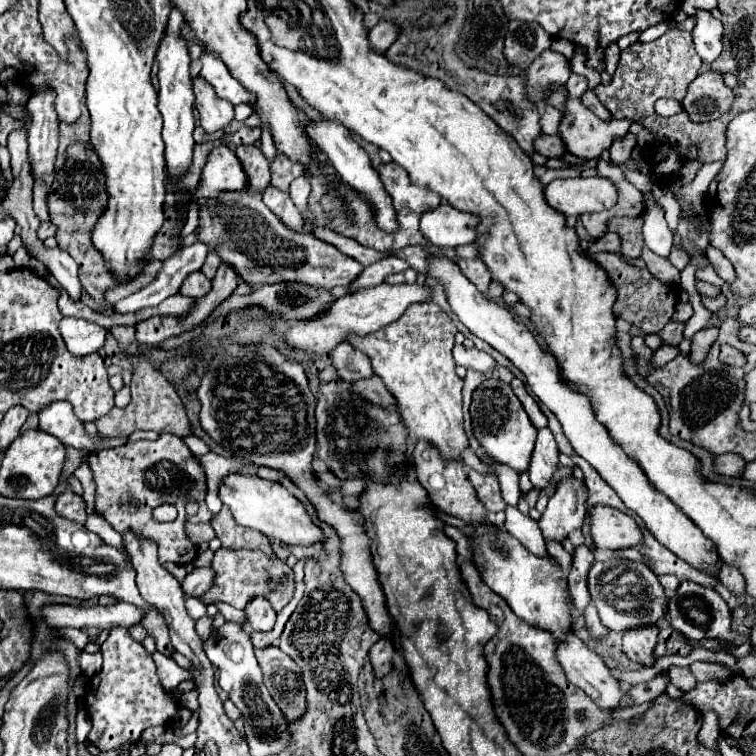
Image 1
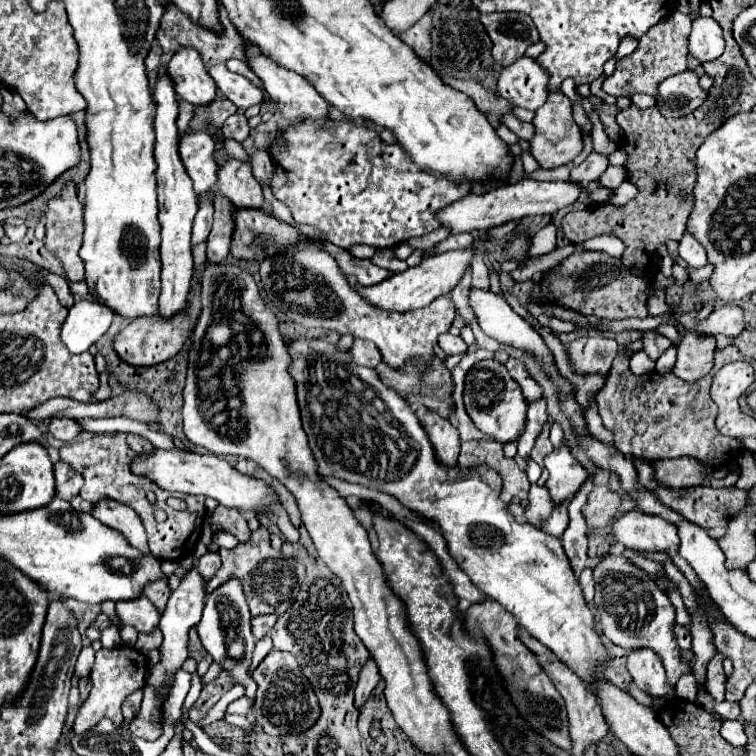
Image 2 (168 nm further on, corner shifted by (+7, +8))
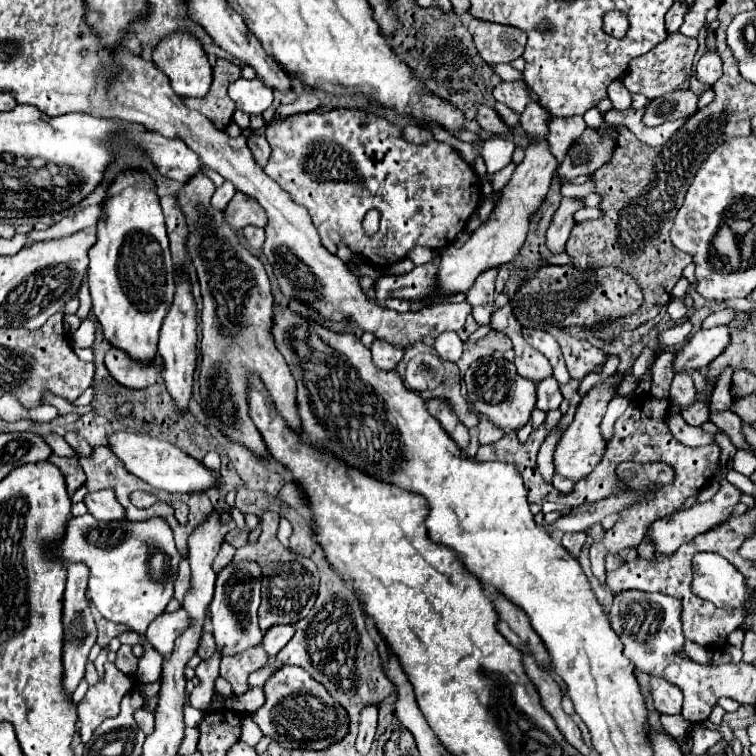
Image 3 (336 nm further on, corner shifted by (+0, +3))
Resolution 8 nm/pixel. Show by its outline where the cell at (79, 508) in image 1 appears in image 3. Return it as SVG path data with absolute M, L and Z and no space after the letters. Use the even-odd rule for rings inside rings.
M52 454L48 460L62 470L62 474L64 474L64 478L66 478L66 486L68 486L70 496L72 496L80 486L86 484L86 474L84 474L84 470L80 468L80 464L78 464L76 458L60 458L60 456Z

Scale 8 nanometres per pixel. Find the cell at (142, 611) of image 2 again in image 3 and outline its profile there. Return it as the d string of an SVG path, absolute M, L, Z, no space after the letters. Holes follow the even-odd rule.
M182 610L162 612L148 626L148 642L162 656L170 656L172 648L174 648L174 640L184 632L186 626L188 626L188 614L186 612L182 612Z

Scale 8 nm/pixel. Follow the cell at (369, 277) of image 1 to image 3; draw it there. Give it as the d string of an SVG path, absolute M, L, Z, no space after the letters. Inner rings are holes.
M416 246L416 248L412 248L412 250L408 252L408 258L410 258L414 264L426 264L426 262L430 262L430 260L434 258L434 254L436 254L436 250L432 250L432 248Z

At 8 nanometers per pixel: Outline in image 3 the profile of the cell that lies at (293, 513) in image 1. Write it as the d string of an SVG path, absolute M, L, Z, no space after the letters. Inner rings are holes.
M114 432L110 434L110 448L124 462L128 472L158 490L166 490L170 494L202 494L220 486L220 476L214 470L206 468L202 462L194 460L170 442L146 434Z

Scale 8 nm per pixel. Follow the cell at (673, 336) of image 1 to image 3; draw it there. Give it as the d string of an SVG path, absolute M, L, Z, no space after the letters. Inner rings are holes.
M660 352L652 364L652 390L650 392L656 398L668 398L670 382L674 378L672 356L674 356L674 352Z

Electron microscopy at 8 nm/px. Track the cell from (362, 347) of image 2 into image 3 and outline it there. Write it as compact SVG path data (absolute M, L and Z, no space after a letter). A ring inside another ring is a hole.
M374 340L370 350L372 350L372 360L374 360L376 368L380 368L380 370L394 370L404 354L404 350L400 350L398 346L392 346L384 340Z

